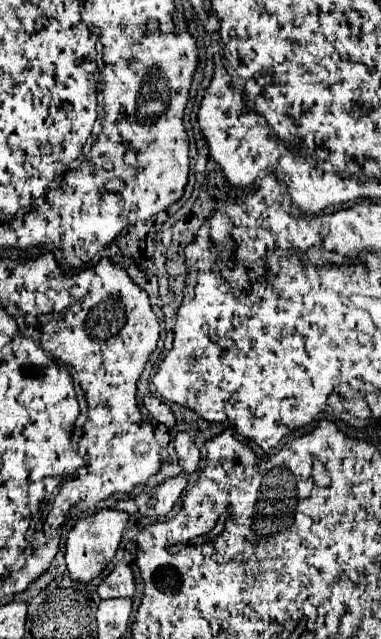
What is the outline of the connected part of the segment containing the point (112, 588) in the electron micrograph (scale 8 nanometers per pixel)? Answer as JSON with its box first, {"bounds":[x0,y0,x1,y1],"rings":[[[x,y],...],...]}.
{"bounds":[98,563,134,599],"rings":[[[116,563],[110,575],[98,585],[98,595],[102,599],[132,597],[134,595],[134,575],[126,563]]]}

